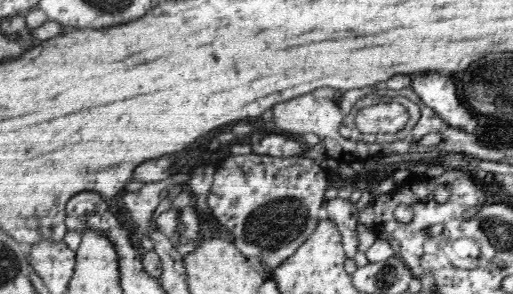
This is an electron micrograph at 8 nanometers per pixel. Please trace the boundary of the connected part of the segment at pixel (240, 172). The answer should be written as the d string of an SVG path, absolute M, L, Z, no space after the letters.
M252 152L246 155L228 154L215 165L213 186L207 196L212 218L229 230L228 237L245 256L258 258L270 273L285 262L317 228L328 190L324 164L305 157L283 159Z

